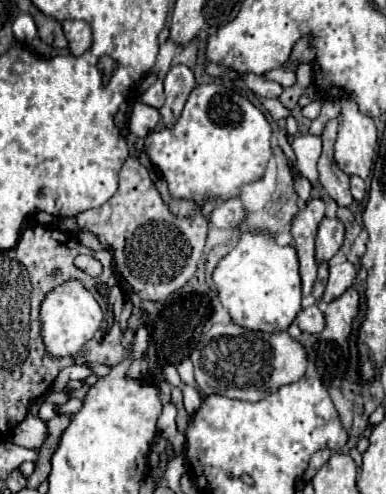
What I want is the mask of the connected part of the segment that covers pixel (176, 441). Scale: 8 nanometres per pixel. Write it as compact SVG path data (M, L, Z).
M173 404L163 406L163 412L157 418L157 430L159 430L159 434L163 438L167 438L171 442L175 454L181 454L183 456L185 454L185 436L177 430L175 416L177 416L177 412L175 412L175 406Z

